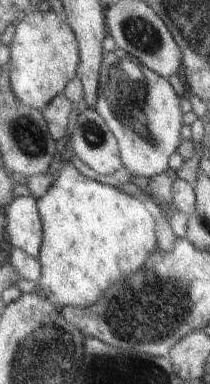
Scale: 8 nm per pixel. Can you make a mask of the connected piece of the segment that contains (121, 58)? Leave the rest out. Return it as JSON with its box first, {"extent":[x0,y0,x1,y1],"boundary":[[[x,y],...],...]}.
{"extent":[94,49,183,177],"boundary":[[[122,49],[104,52],[100,68],[99,94],[94,109],[104,118],[116,138],[120,159],[129,173],[150,177],[167,171],[168,159],[179,146],[183,115],[180,98],[168,79],[144,67]]]}

